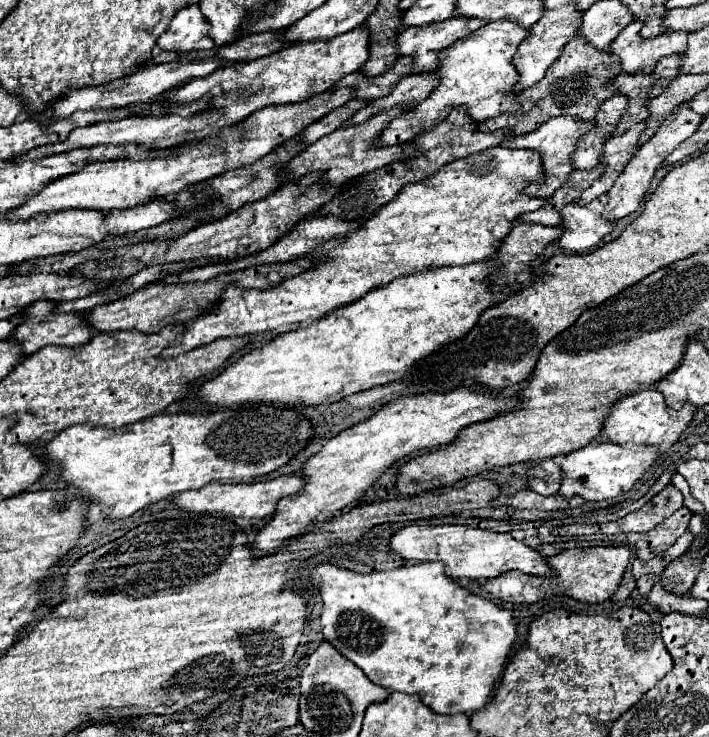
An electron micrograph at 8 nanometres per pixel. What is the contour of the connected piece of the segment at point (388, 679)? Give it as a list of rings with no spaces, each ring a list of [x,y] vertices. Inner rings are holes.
[[[420,562],[420,564],[406,564],[402,568],[396,568],[396,570],[386,570],[386,572],[372,572],[372,574],[356,574],[356,572],[350,572],[350,570],[342,570],[342,568],[336,568],[336,566],[330,566],[330,564],[324,564],[324,566],[316,566],[312,570],[312,582],[318,586],[320,594],[322,594],[322,600],[324,600],[324,612],[322,612],[322,632],[324,632],[324,638],[334,646],[338,648],[340,654],[344,654],[348,660],[352,660],[356,666],[360,666],[360,670],[378,686],[386,688],[386,690],[394,690],[394,692],[406,692],[406,694],[420,694],[424,704],[436,712],[436,714],[472,714],[480,708],[486,706],[488,698],[490,698],[490,692],[494,688],[494,684],[500,680],[502,676],[502,668],[508,664],[508,658],[512,654],[512,648],[514,648],[514,642],[516,642],[516,634],[518,634],[518,626],[512,618],[512,614],[502,608],[500,604],[494,604],[492,600],[488,598],[482,598],[482,596],[476,596],[472,594],[470,590],[462,588],[460,584],[456,584],[452,578],[446,576],[444,572],[444,564],[440,562]]]

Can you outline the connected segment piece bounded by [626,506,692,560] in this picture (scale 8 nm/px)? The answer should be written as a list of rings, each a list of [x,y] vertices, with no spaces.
[[[682,506],[662,524],[658,524],[658,528],[652,532],[626,534],[626,544],[636,552],[638,558],[650,560],[650,558],[666,552],[686,532],[690,518],[692,518],[692,512]]]

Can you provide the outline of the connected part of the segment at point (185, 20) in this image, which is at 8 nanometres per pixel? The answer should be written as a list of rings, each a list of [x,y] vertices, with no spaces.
[[[198,4],[182,8],[168,30],[158,38],[158,48],[168,52],[192,52],[192,50],[210,50],[214,42],[208,38],[210,24],[200,12]]]

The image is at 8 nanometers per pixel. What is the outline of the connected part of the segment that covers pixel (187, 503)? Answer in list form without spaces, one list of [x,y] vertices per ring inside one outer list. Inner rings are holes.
[[[300,474],[280,476],[274,480],[262,480],[262,482],[254,482],[254,484],[210,482],[198,490],[188,490],[188,492],[176,494],[174,504],[188,512],[208,512],[208,514],[226,512],[226,514],[234,514],[234,516],[242,516],[242,518],[266,518],[266,516],[274,514],[280,498],[296,494],[300,488],[304,488],[304,484],[306,484],[306,480]]]

